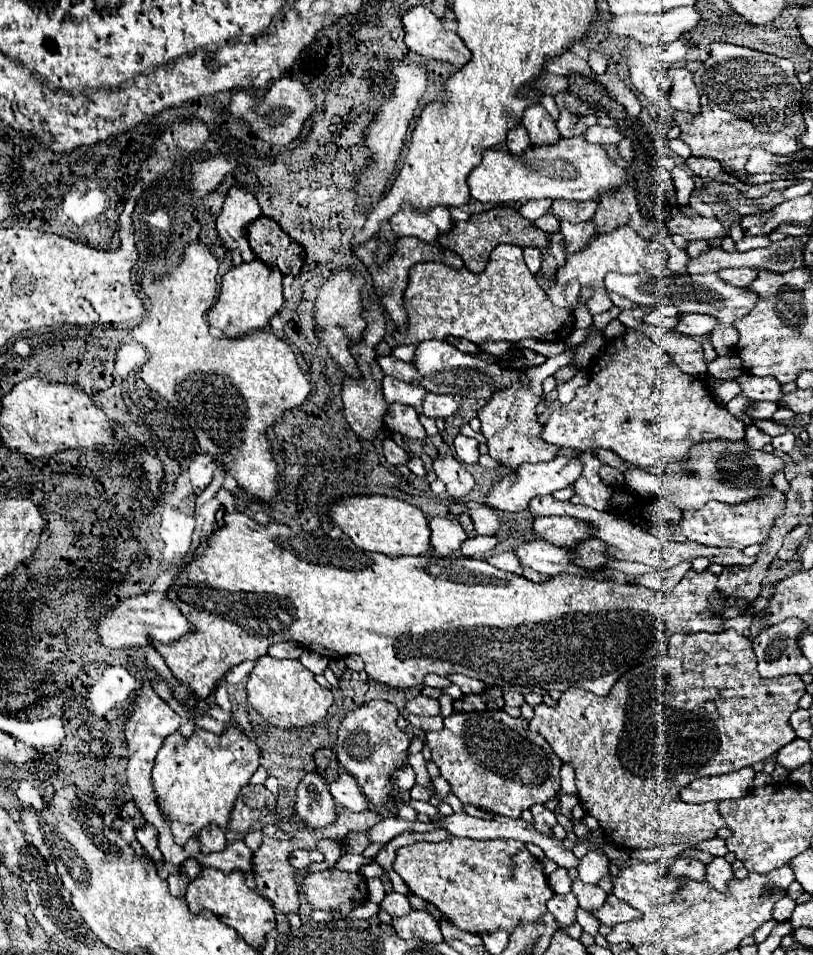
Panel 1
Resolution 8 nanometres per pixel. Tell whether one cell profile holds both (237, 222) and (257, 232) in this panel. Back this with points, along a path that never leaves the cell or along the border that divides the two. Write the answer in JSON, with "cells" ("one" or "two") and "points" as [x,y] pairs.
{"cells":"two","points":[[257,258],[248,243],[247,228],[248,225],[252,224],[252,221],[259,219],[262,215]]}

